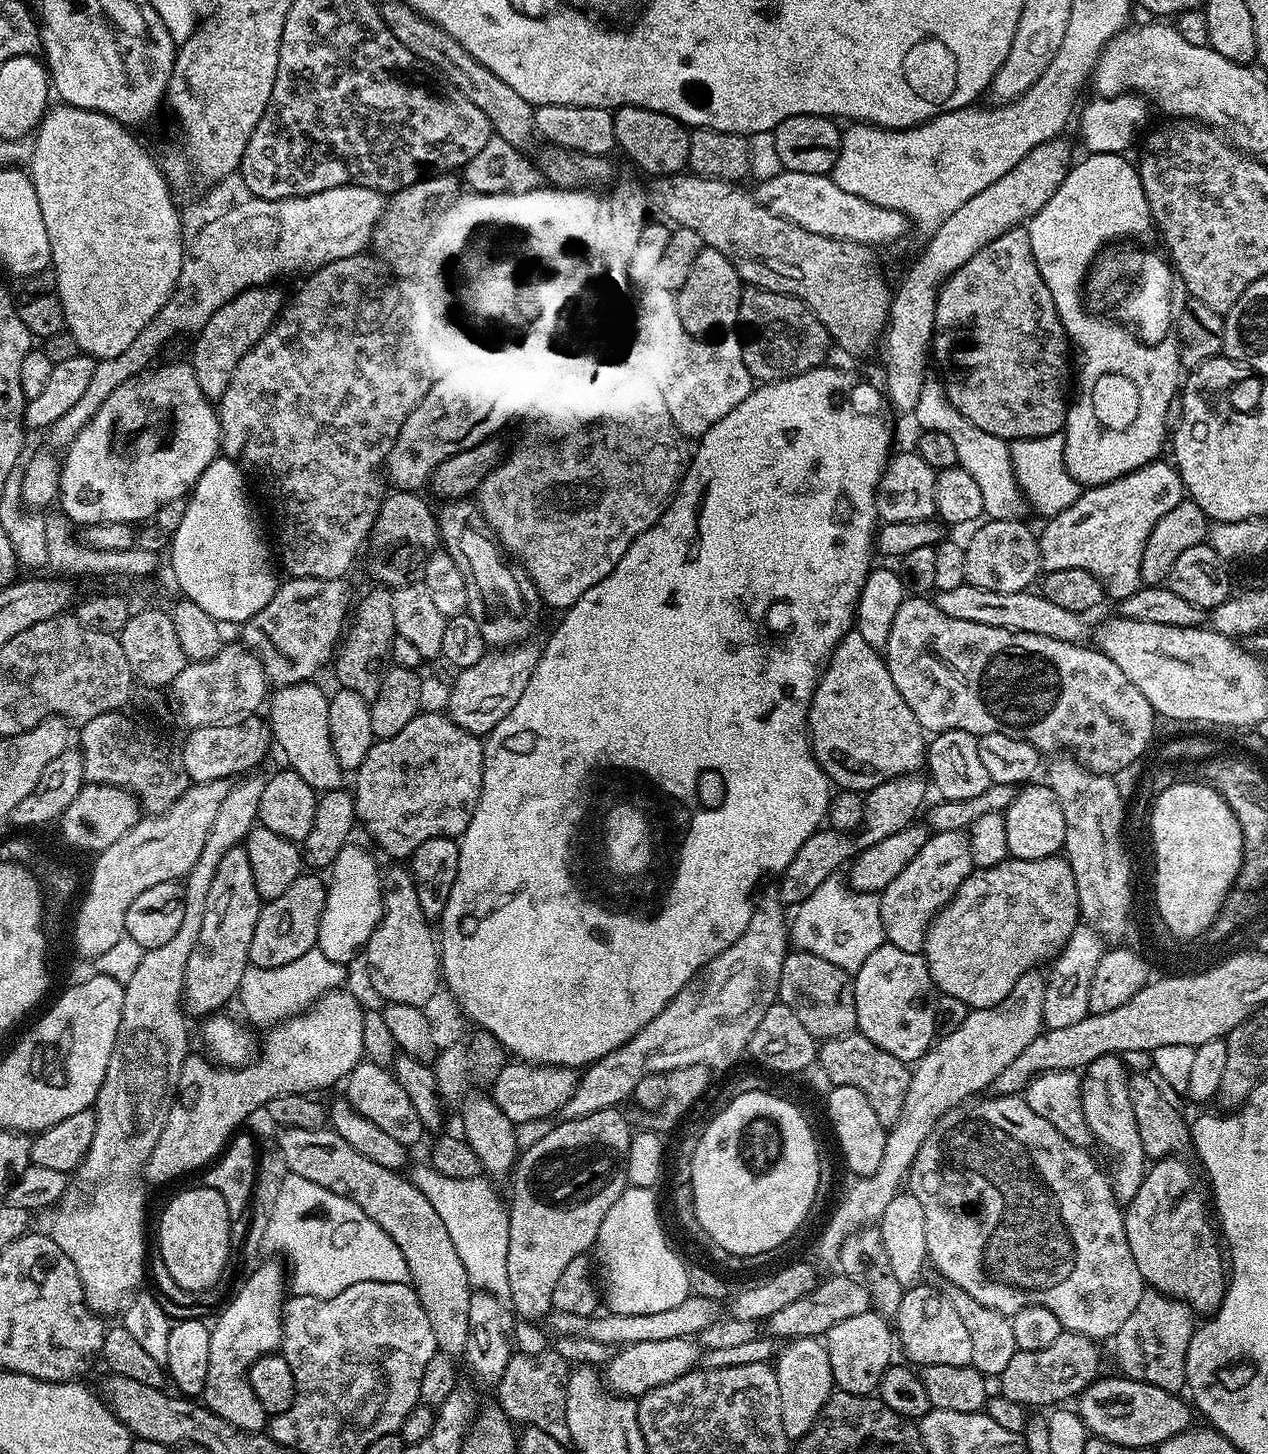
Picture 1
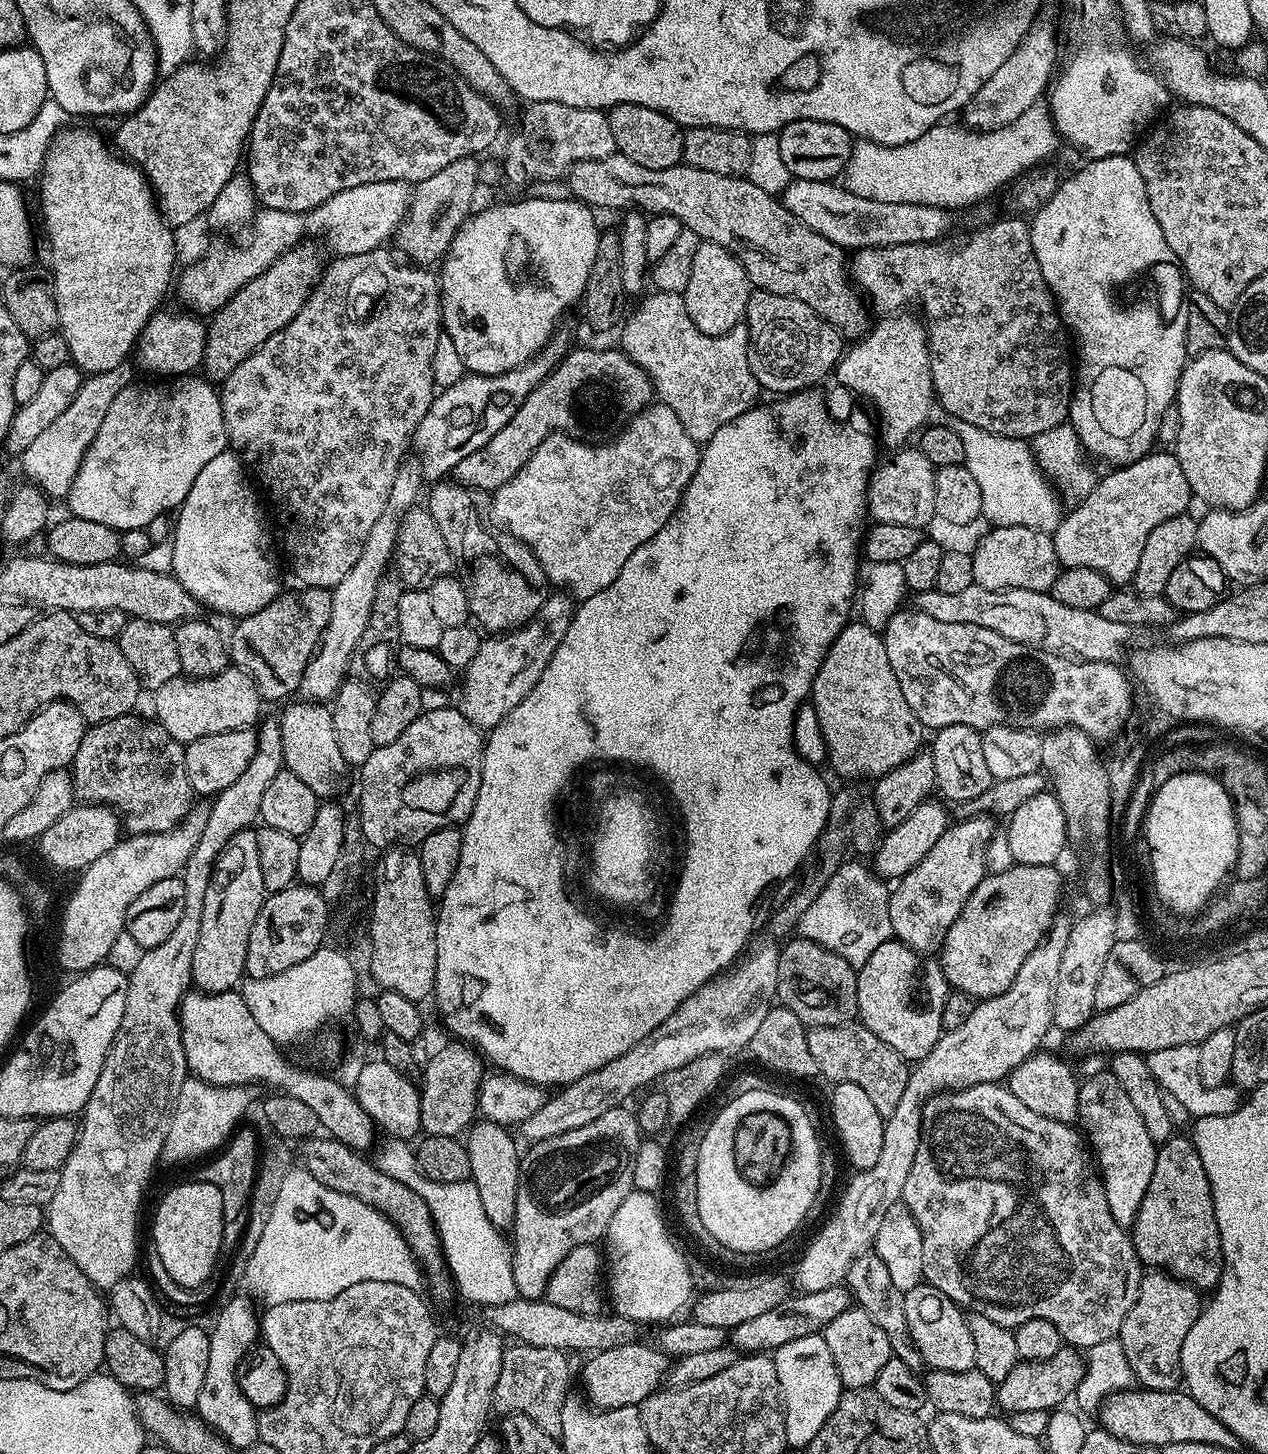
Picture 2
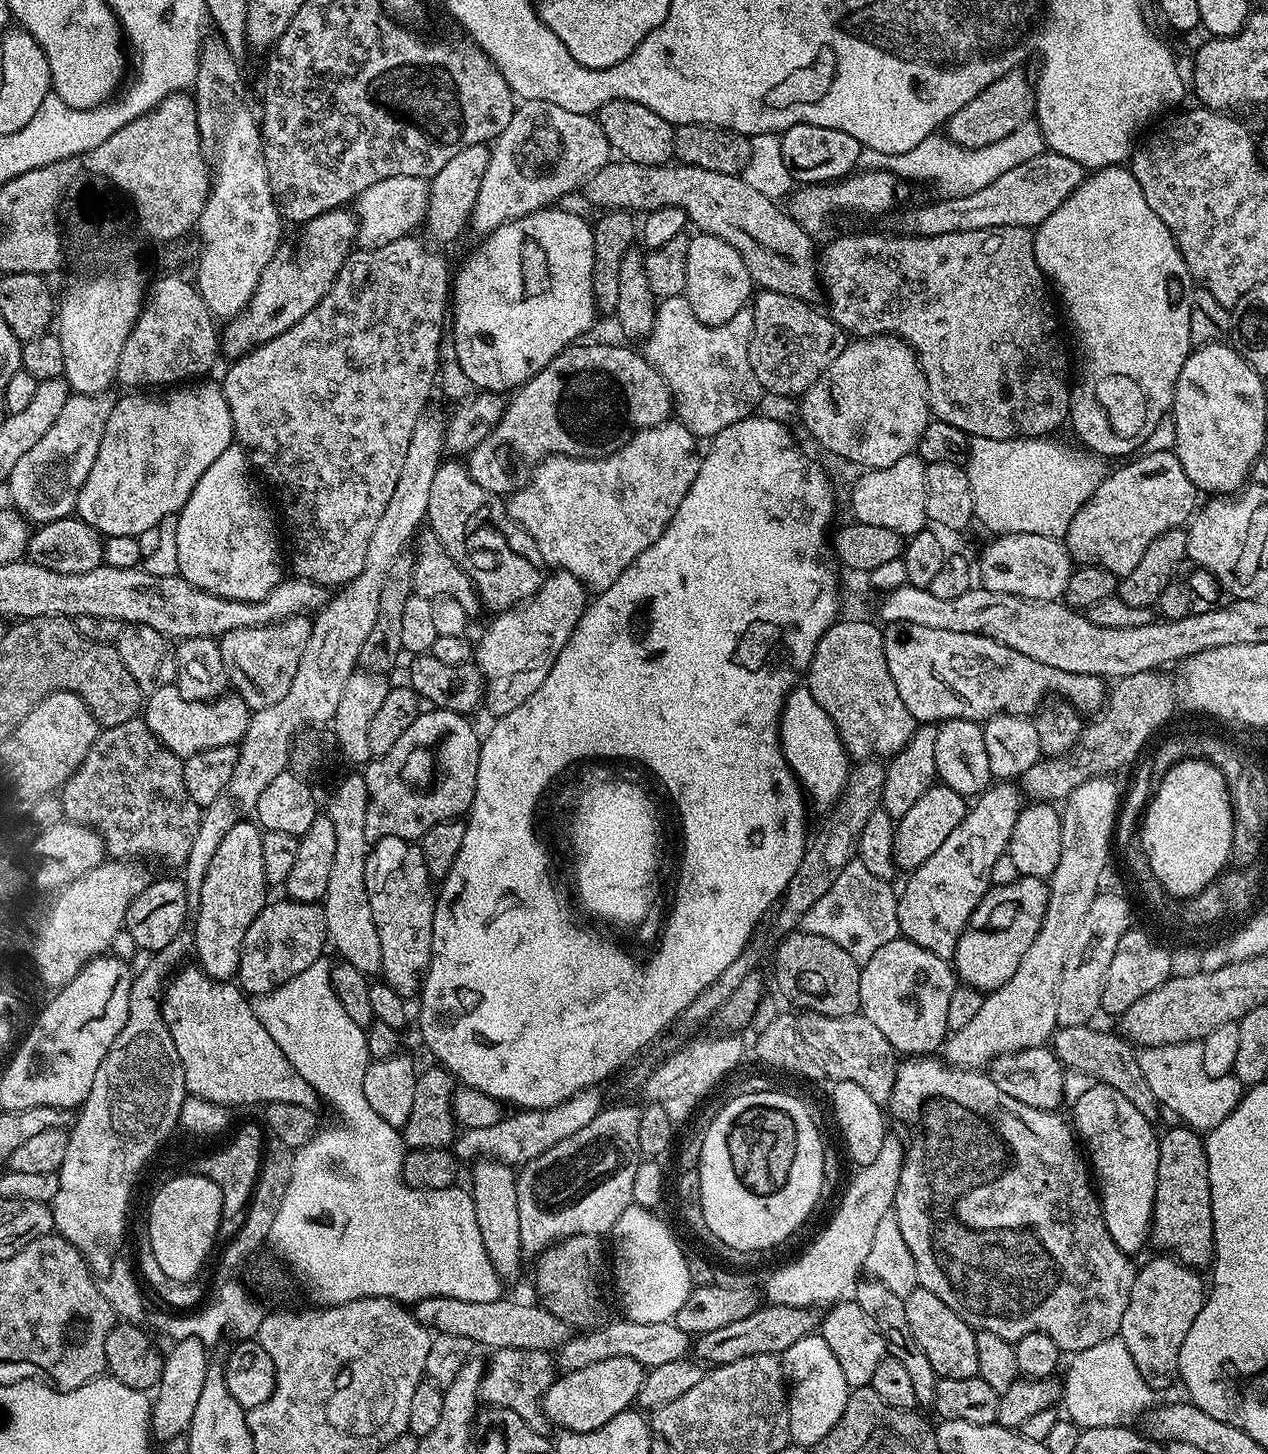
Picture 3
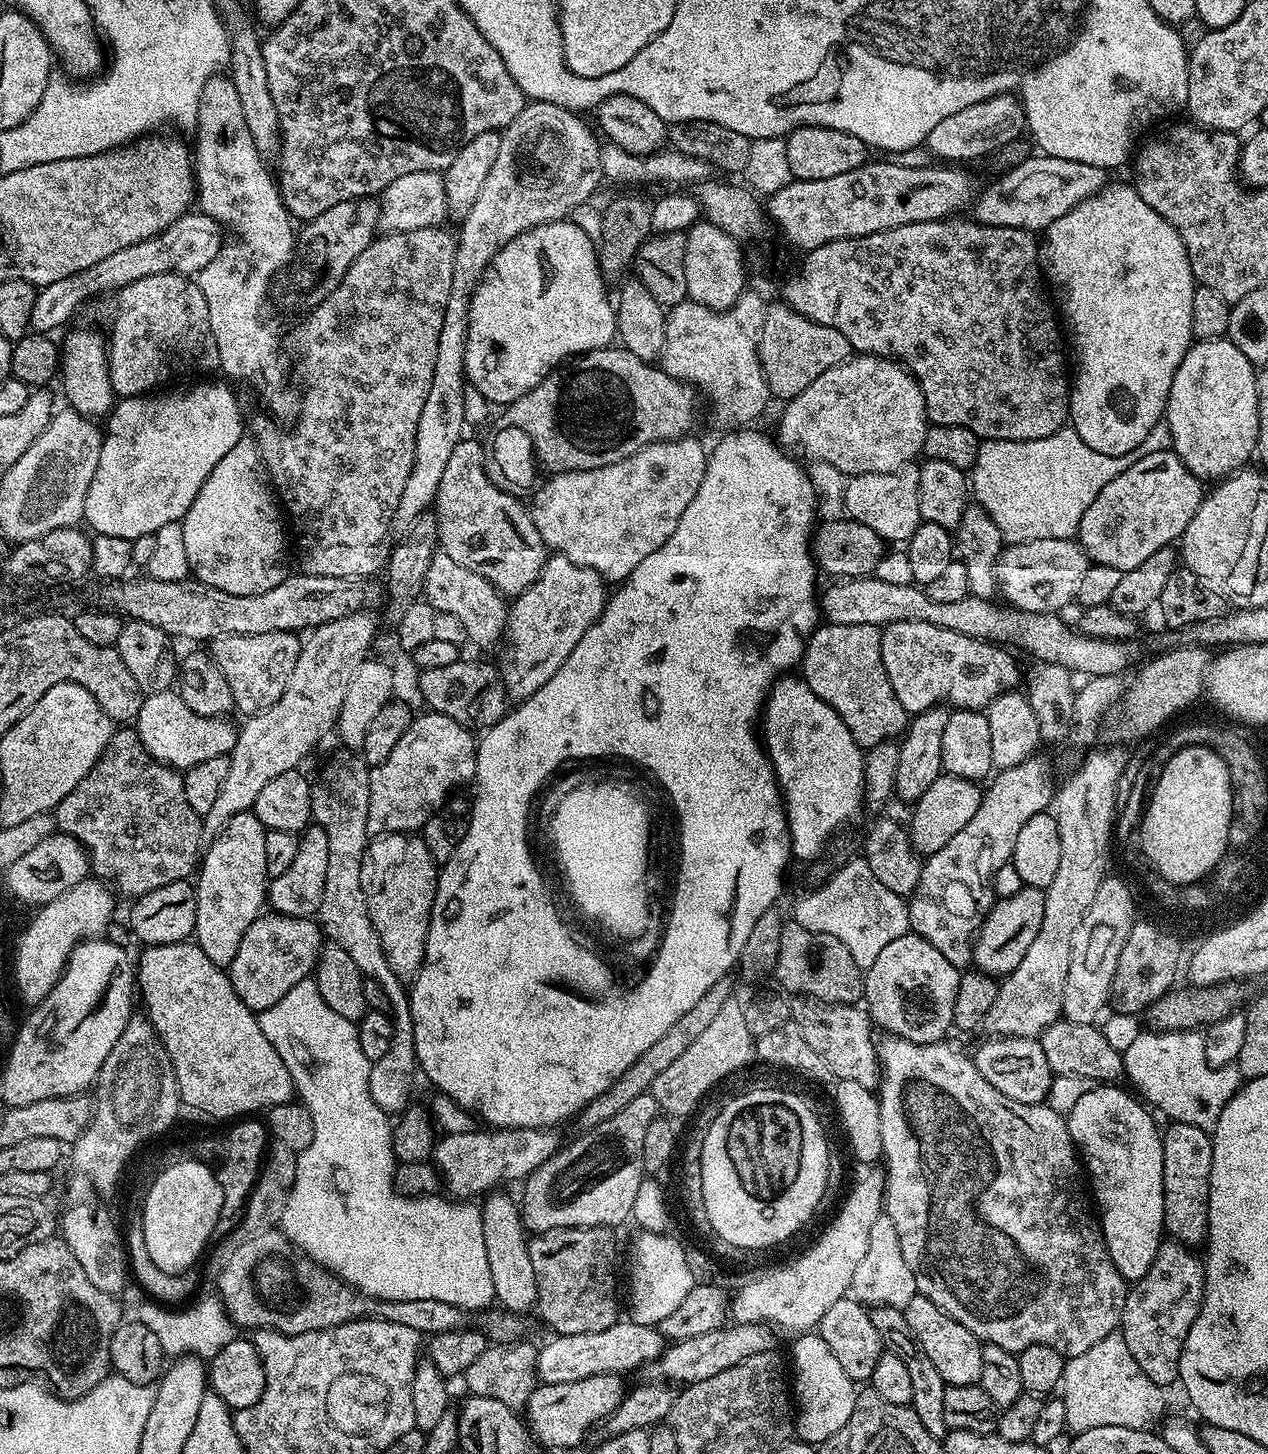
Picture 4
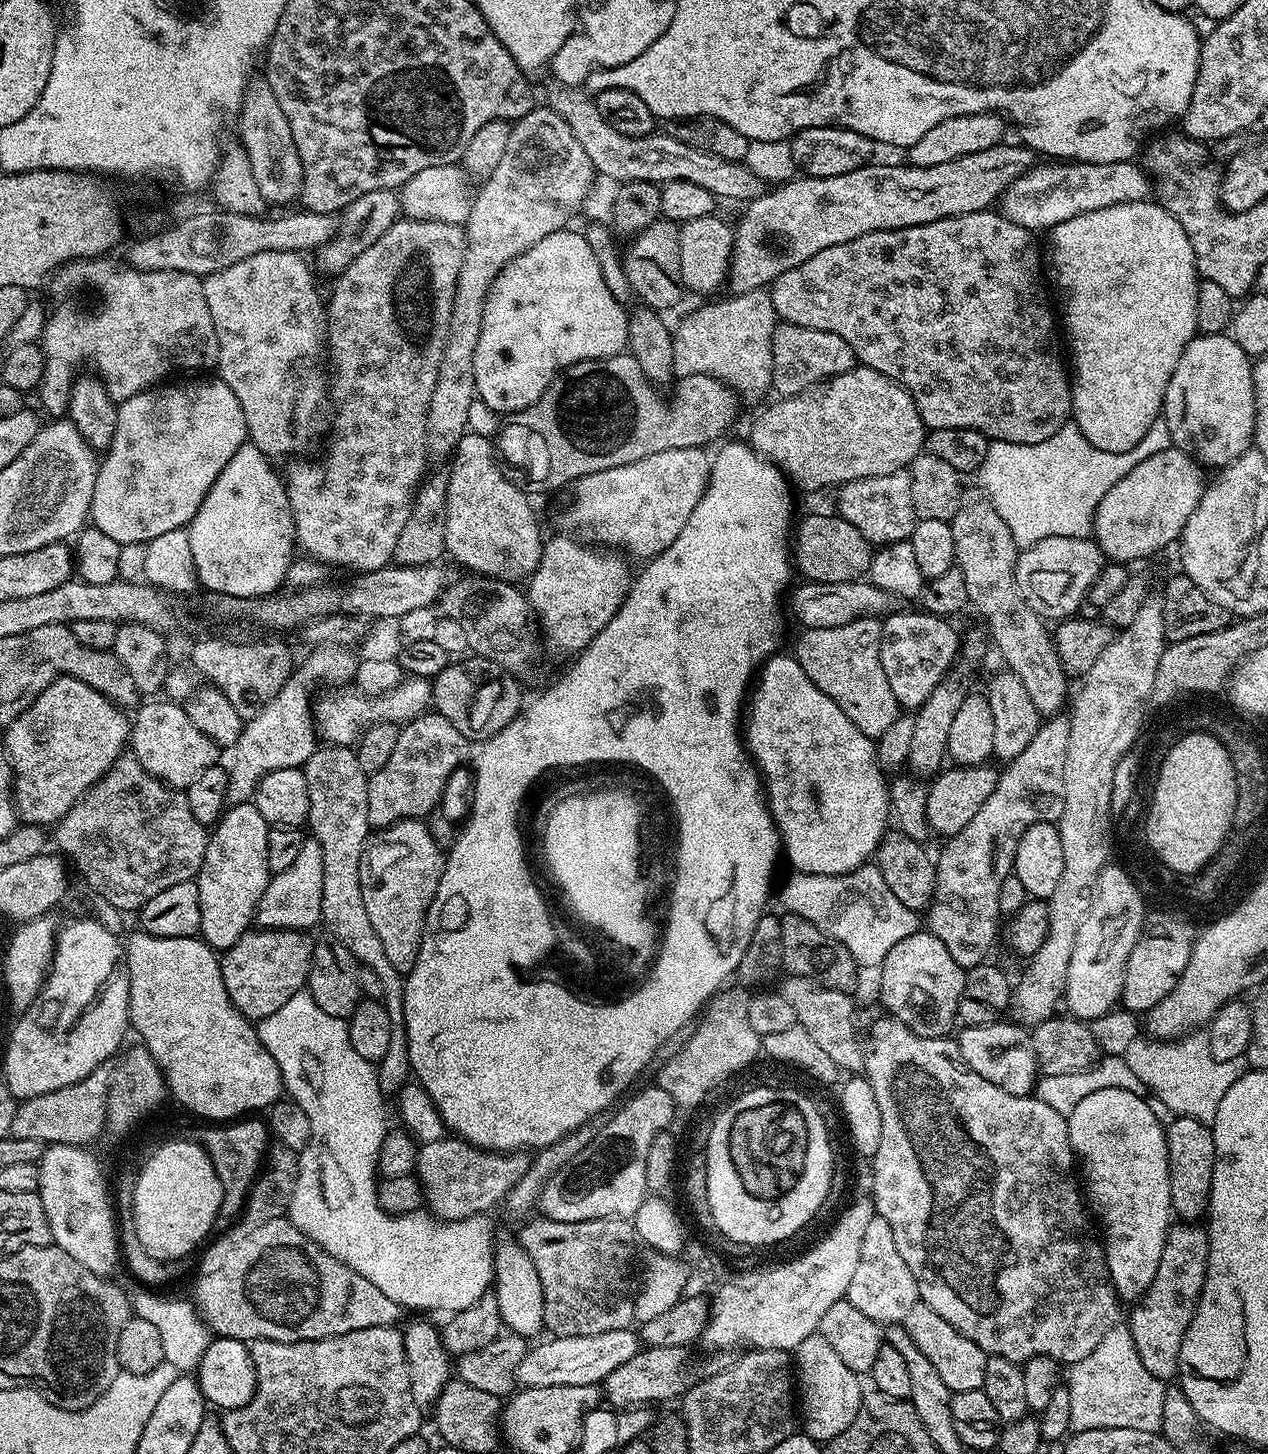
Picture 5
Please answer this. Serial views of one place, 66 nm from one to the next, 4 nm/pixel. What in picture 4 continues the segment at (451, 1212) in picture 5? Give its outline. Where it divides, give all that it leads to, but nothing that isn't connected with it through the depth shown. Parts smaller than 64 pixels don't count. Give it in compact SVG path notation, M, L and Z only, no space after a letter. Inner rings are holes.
M475 1128L464 1133L445 1133L436 1143L433 1163L451 1197L470 1200L490 1192L504 1182L523 1182L542 1162L561 1147L559 1131L551 1128Z

